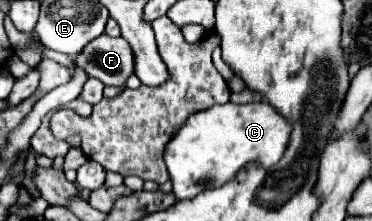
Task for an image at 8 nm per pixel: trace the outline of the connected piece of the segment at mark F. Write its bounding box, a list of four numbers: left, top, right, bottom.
[76,34,134,88]

